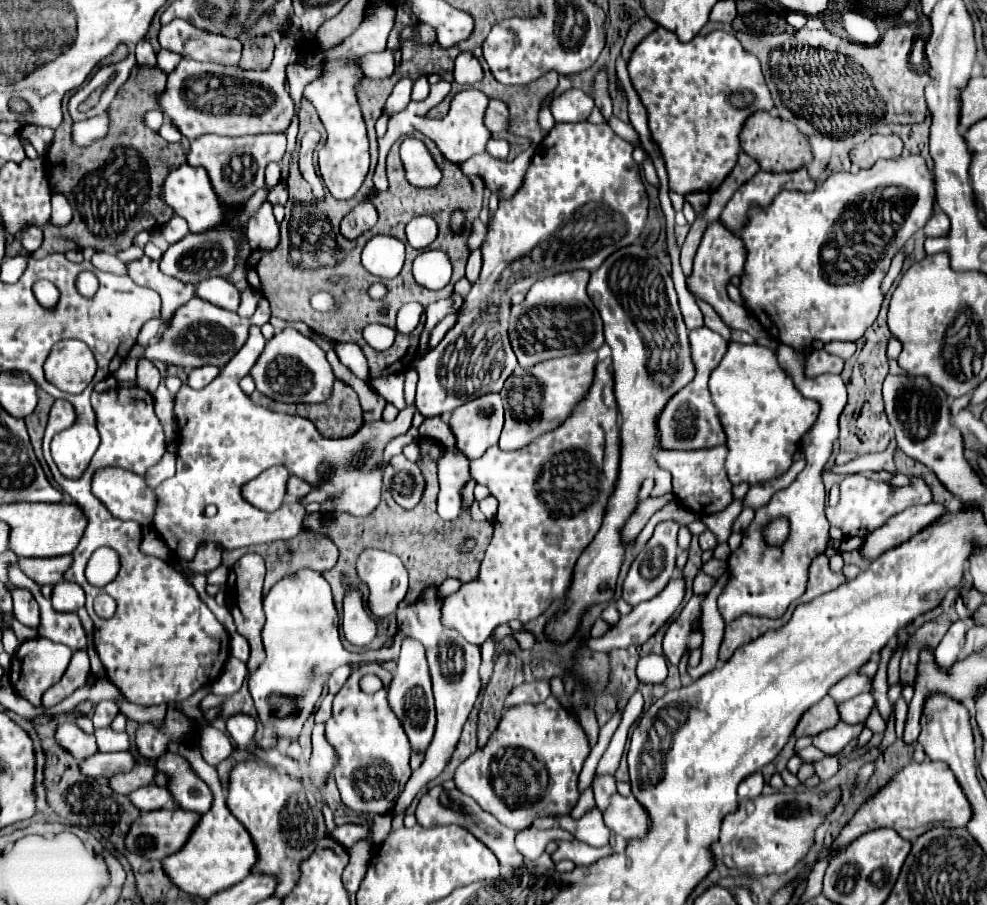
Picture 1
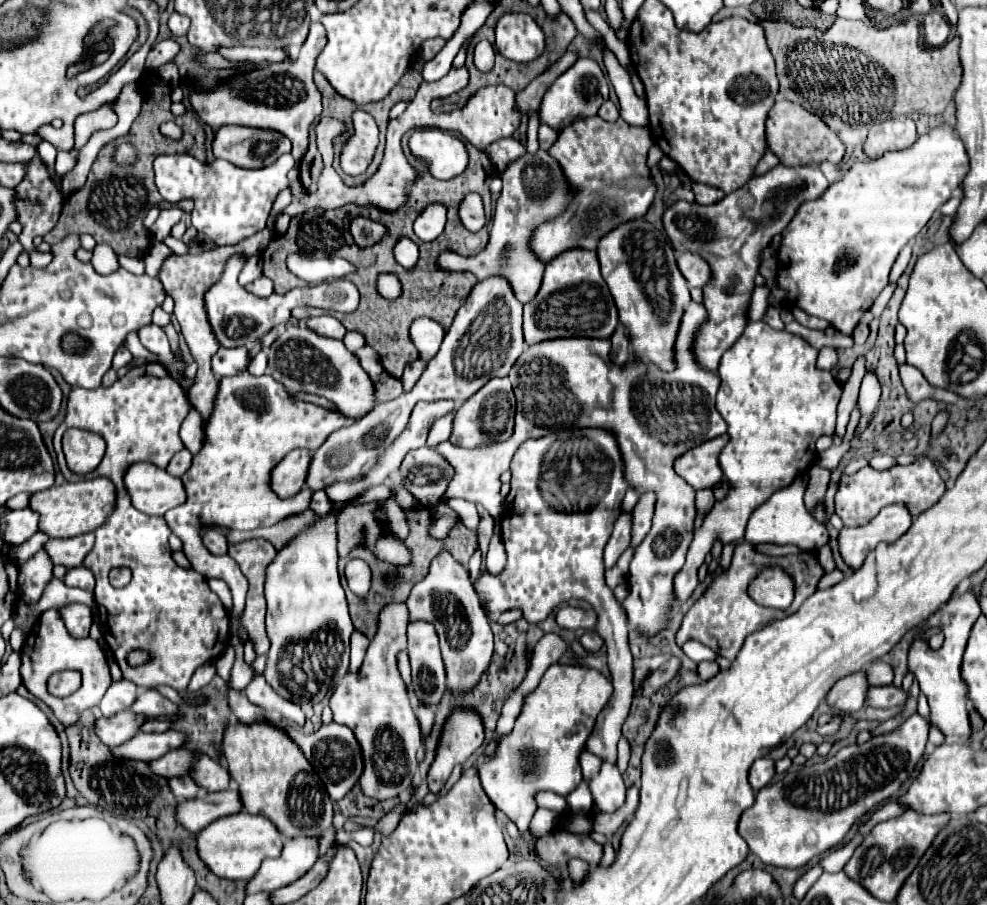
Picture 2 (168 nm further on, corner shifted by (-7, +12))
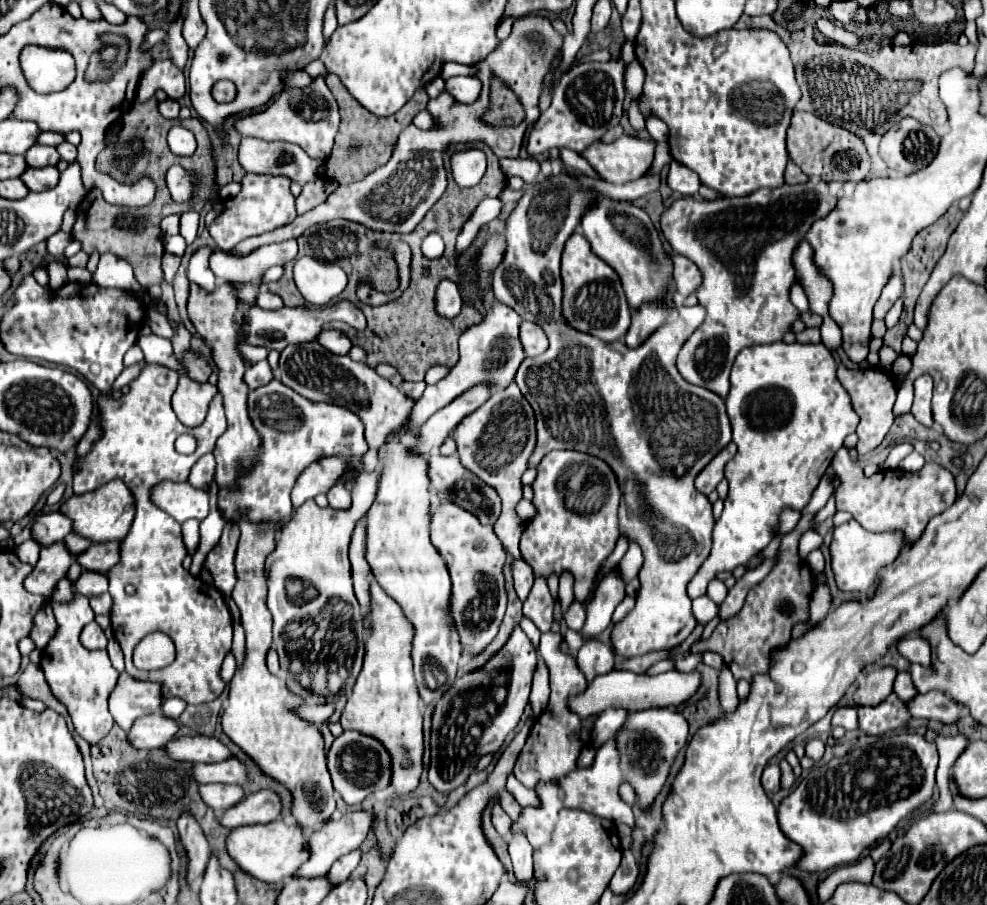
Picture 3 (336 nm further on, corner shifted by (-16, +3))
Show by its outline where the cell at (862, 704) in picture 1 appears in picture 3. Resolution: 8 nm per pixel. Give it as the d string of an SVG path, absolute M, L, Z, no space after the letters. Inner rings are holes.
M928 692L928 694L916 694L916 698L906 702L912 718L924 718L924 720L940 720L946 724L952 724L960 718L960 704L954 704L946 694L942 692Z

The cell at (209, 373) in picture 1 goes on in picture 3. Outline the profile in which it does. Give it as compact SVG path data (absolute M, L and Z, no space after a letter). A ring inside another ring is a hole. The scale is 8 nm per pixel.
M268 360L256 362L256 366L252 366L250 362L246 362L244 382L248 384L248 388L250 388L250 390L254 390L254 388L258 388L258 386L262 386L262 384L268 384L272 378L274 378L274 372L270 370Z

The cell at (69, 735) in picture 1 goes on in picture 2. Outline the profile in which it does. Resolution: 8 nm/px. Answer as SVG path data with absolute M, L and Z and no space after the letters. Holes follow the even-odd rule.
M121 711L115 717L99 717L97 735L105 745L117 747L129 741L131 737L135 737L141 731L145 719L147 719L145 715L131 713L131 711Z

